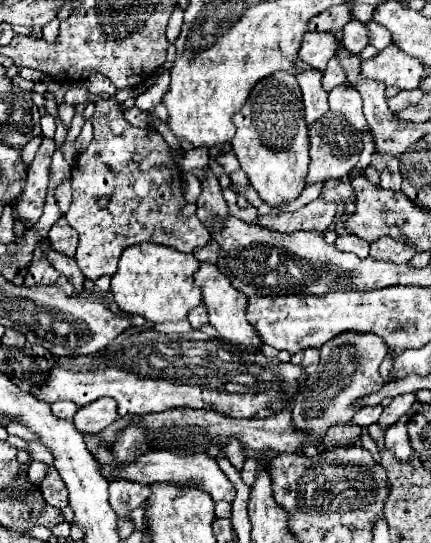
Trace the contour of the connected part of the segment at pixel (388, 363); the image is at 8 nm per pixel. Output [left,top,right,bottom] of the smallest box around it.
[379,352,396,383]

